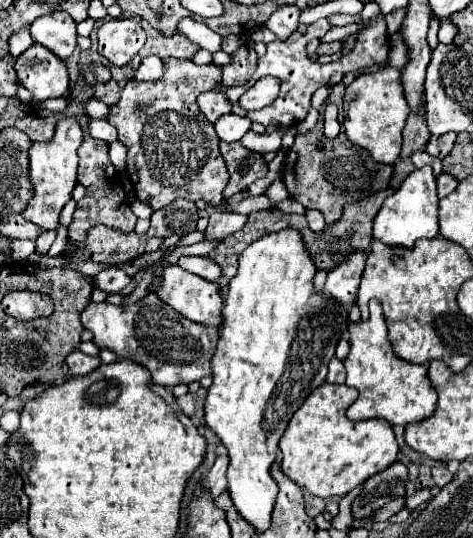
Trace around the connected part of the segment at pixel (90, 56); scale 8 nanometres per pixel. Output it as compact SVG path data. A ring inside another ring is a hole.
M106 17L95 21L94 29L90 34L90 39L92 41L92 48L84 50L84 52L81 52L80 54L78 69L83 71L86 77L86 82L89 85L95 84L94 74L90 68L90 65L96 62L107 63L107 60L105 58L102 58L97 52L98 48L97 32L98 28L100 28L100 26L109 19L110 19L109 17Z

